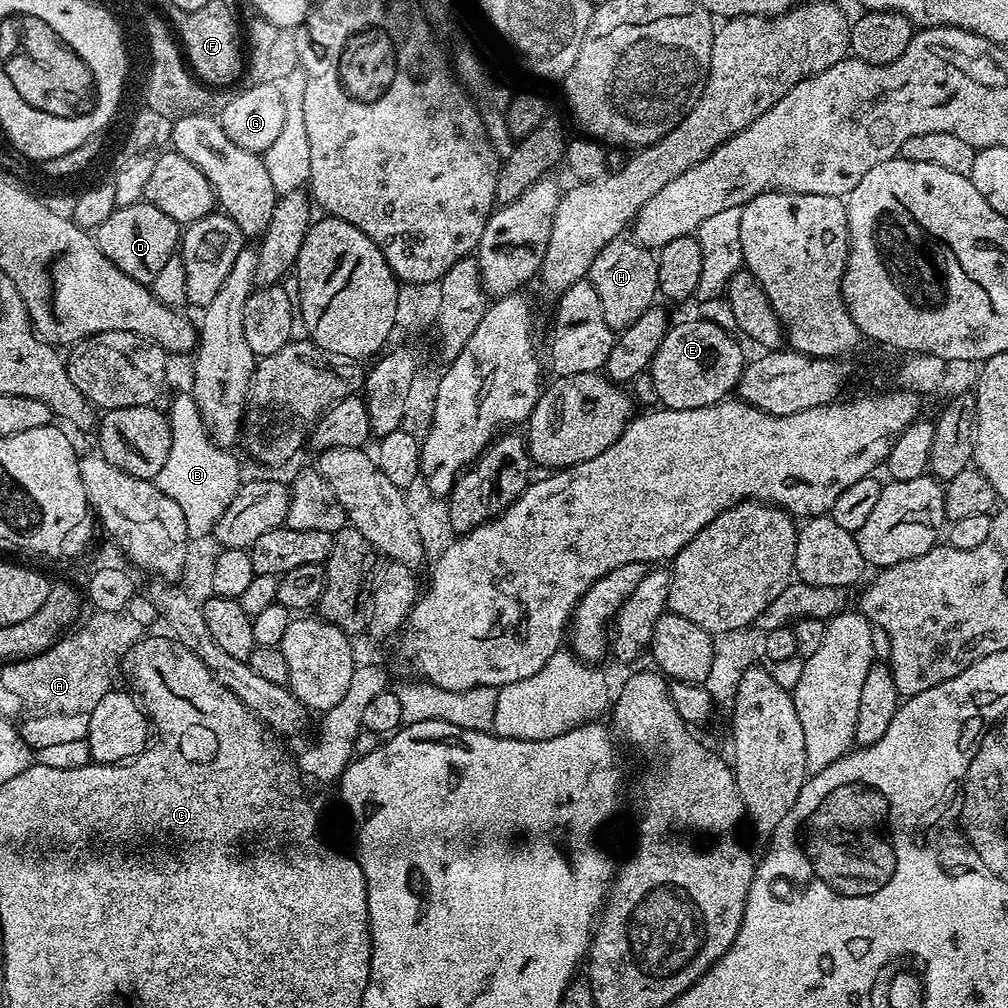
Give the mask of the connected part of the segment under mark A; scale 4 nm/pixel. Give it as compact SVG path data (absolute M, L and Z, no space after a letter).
M93 611L91 615L88 621L85 619L75 630L61 636L45 652L5 667L8 669L4 672L4 684L22 703L29 704L32 708L40 708L36 710L44 714L87 714L94 710L94 706L98 706L98 702L102 702L107 692L113 691L112 679L119 668L121 671L128 652L142 639L142 629L138 622L134 622L134 618L128 616L127 611Z

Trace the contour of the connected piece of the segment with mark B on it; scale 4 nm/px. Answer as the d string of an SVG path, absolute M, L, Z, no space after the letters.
M176 394L172 398L172 409L166 412L172 427L170 455L154 483L178 502L191 539L211 537L218 518L222 518L230 502L234 502L234 494L238 494L240 489L240 464L231 456L233 453L229 449L213 444L191 394Z

